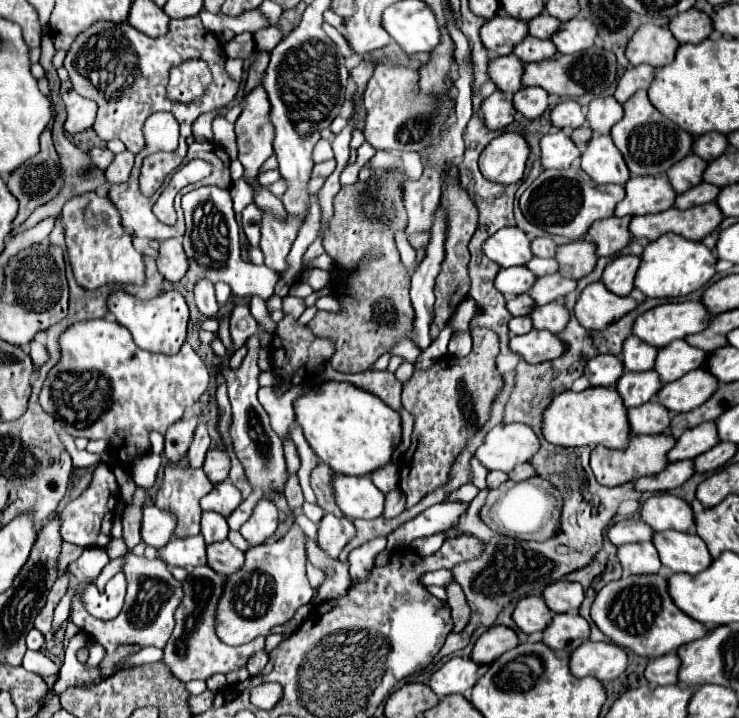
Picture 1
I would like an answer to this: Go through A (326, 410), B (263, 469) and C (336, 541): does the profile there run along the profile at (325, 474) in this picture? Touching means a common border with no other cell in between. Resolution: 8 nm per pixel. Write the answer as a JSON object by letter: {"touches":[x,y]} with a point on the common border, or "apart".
{"A":{"touches":[328,465]},"B":"apart","C":{"touches":[334,514]}}

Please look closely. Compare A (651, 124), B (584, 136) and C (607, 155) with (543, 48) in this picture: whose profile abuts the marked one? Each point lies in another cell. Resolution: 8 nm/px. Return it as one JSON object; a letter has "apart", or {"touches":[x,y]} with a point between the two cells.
{"A":"apart","B":"apart","C":"apart"}

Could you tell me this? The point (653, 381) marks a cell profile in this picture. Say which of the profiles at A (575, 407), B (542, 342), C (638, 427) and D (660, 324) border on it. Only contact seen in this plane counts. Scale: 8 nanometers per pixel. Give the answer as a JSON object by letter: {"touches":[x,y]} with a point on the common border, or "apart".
{"A":{"touches":[621,397]},"B":"apart","C":{"touches":[641,403]},"D":"apart"}

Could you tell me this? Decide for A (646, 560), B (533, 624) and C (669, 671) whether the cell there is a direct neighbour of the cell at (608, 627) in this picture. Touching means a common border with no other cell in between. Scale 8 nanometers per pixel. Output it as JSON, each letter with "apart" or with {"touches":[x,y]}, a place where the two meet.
{"A":{"touches":[642,573]},"B":"apart","C":{"touches":[662,655]}}

